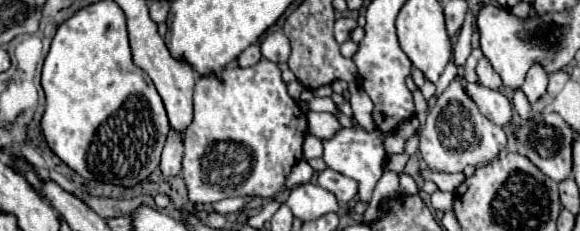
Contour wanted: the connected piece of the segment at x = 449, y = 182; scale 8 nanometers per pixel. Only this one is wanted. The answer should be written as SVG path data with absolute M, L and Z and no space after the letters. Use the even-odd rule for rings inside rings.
M424 170L422 178L424 180L434 180L440 190L454 192L464 182L466 176L464 174L438 174L438 172L432 172L432 170Z

